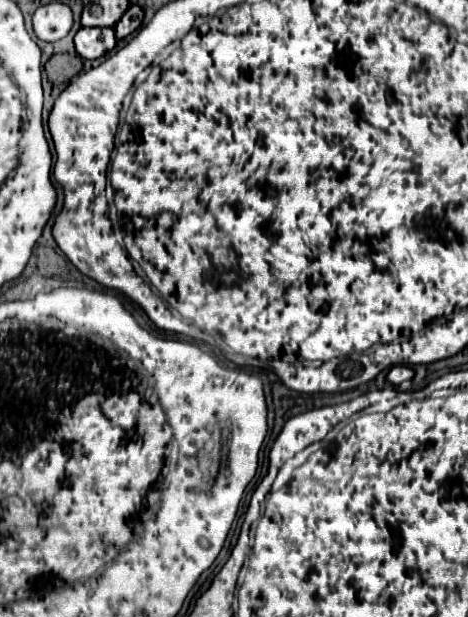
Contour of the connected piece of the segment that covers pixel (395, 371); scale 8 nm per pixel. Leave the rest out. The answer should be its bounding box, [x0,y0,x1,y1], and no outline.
[387,367,415,385]

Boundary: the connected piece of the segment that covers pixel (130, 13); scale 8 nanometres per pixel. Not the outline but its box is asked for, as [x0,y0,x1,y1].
[115,5,143,39]

